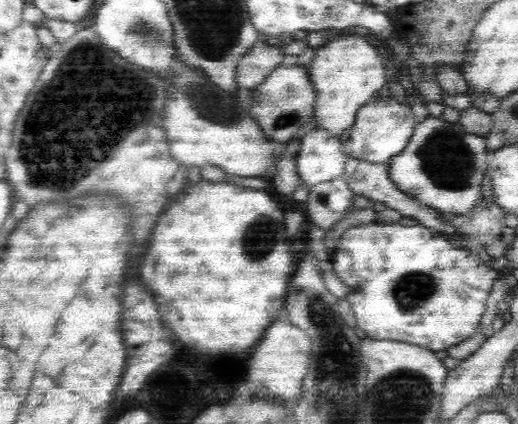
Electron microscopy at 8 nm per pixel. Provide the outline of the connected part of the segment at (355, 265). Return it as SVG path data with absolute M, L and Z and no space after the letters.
M376 221L372 225L350 227L350 229L341 234L337 247L331 253L332 265L336 275L350 288L354 287L354 291L348 293L344 299L351 305L357 321L357 327L360 327L368 335L376 337L376 339L394 339L394 341L416 344L422 348L435 351L440 355L444 355L446 350L452 345L459 344L480 331L480 319L482 319L482 314L485 311L492 285L502 275L500 271L494 269L491 265L486 265L485 258L480 259L478 255L470 252L470 250L460 249L457 245L452 245L440 232L434 232L434 230L430 230L421 224L404 227L400 223L387 225L386 223Z

